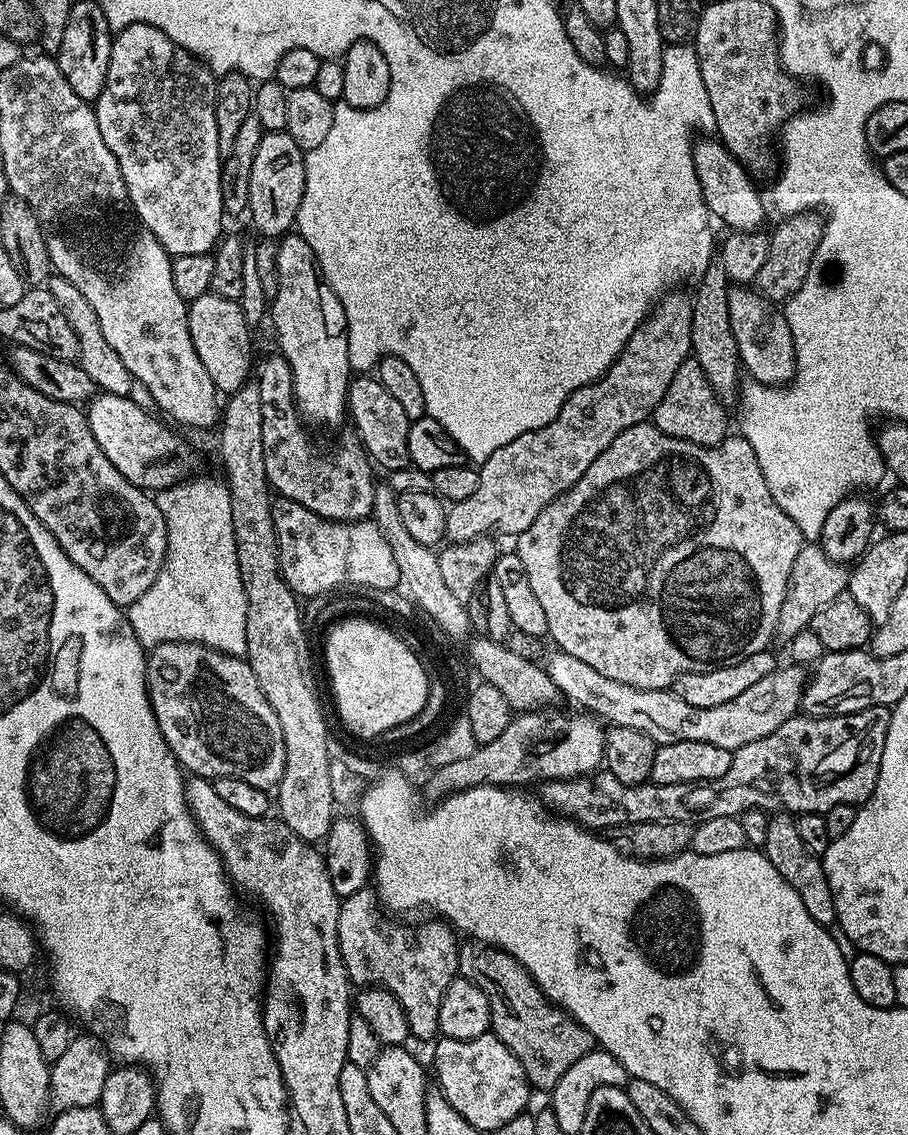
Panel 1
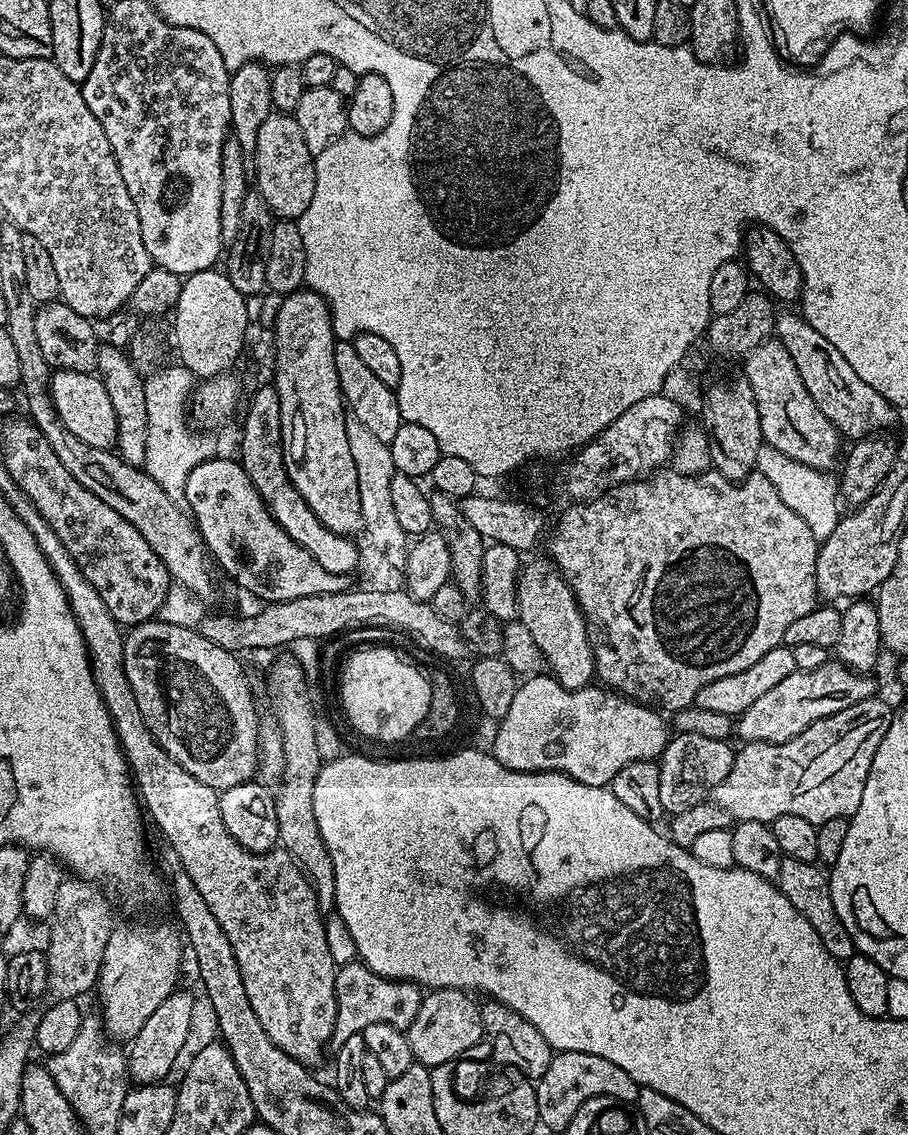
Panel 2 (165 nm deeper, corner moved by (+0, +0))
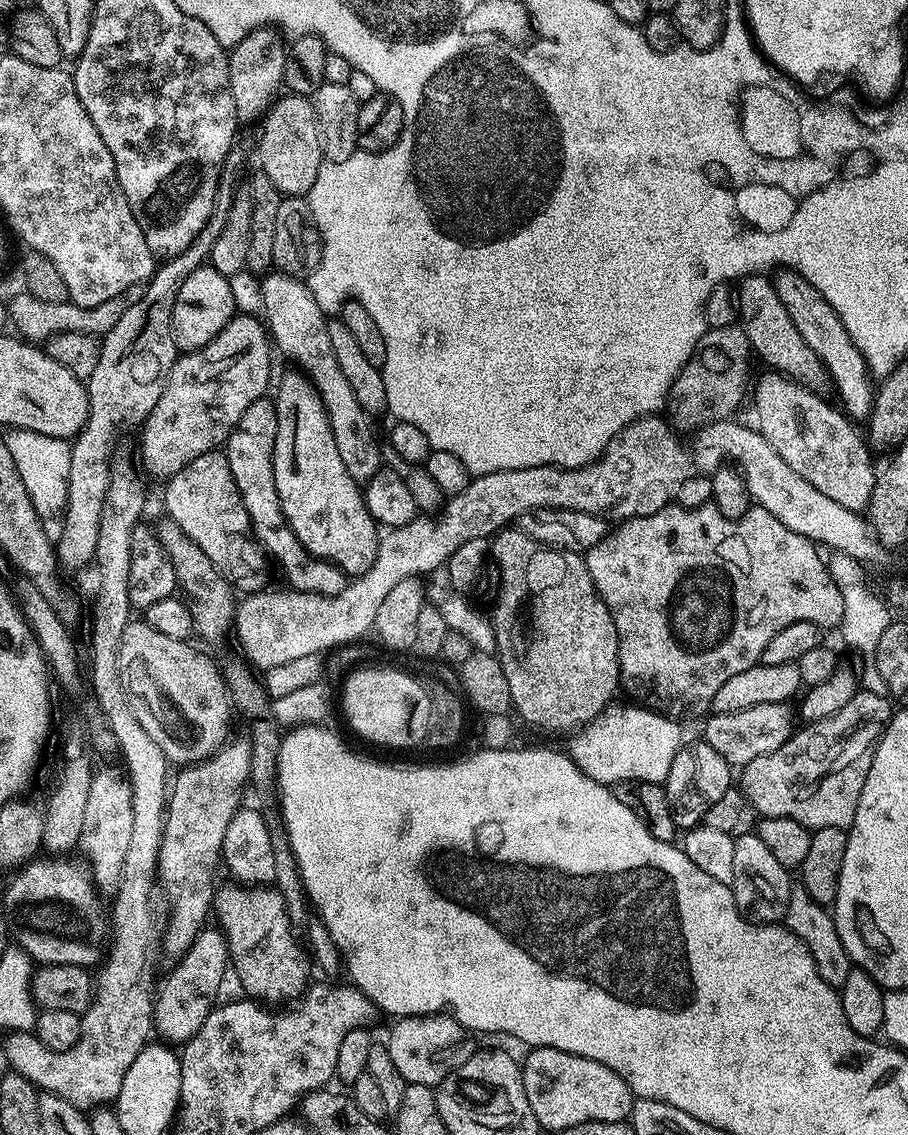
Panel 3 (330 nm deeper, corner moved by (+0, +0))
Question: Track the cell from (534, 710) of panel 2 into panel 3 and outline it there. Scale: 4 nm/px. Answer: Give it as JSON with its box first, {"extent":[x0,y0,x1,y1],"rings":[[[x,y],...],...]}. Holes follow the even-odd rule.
{"extent":[570,702,684,786],"rings":[[[614,702],[574,737],[570,755],[585,776],[609,786],[622,781],[663,783],[684,738],[681,725],[641,705]]]}

